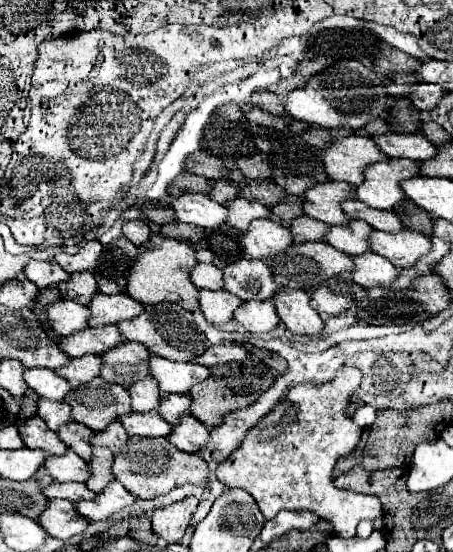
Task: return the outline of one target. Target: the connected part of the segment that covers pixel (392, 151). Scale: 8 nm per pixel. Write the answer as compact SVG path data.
M376 134L372 136L376 146L390 158L410 158L410 160L428 160L436 154L436 146L432 146L422 134Z

